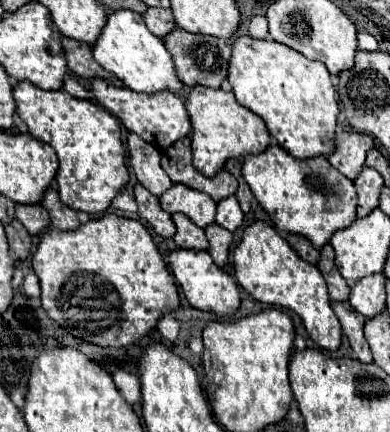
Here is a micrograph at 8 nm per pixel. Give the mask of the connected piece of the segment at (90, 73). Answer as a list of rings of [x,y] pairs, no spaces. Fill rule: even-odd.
[[[62,37],[62,49],[64,49],[66,61],[68,61],[68,69],[72,73],[76,73],[78,77],[84,77],[84,79],[102,77],[102,79],[110,81],[112,85],[122,85],[122,81],[116,75],[112,75],[110,71],[106,71],[102,65],[98,65],[92,59],[90,47],[86,43],[74,41],[74,39],[68,39],[68,37]]]

